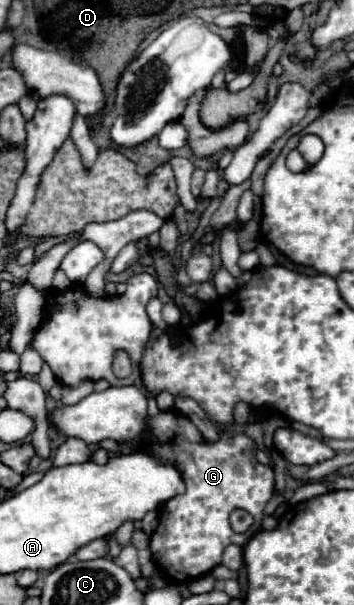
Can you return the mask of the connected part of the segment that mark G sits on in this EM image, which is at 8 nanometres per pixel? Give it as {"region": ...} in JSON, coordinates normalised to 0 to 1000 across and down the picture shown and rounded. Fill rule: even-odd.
{"region":[[[455,681],[438,691],[415,691],[415,701],[427,707],[427,747],[472,764],[489,764],[506,780],[517,783],[523,793],[523,817],[483,823],[449,846],[449,869],[427,886],[427,912],[432,922],[444,929],[444,936],[455,942],[466,942],[494,962],[517,962],[517,959],[545,959],[568,949],[596,945],[607,936],[624,932],[624,916],[647,899],[675,899],[692,902],[732,876],[737,876],[737,860],[743,860],[743,840],[749,833],[766,826],[771,813],[777,813],[777,780],[771,774],[749,774],[720,760],[720,747],[715,747],[715,727],[698,724],[692,717],[624,717],[624,727],[596,734],[585,727],[573,727],[568,714],[551,707],[551,701],[494,681]],[[658,843],[698,843],[720,863],[715,869],[692,879],[692,883],[669,883],[653,876],[647,869],[647,850]]]}

